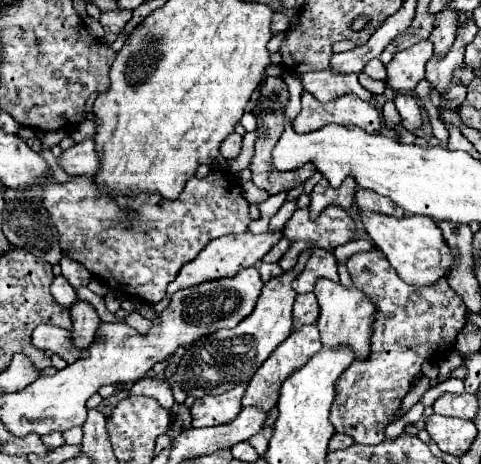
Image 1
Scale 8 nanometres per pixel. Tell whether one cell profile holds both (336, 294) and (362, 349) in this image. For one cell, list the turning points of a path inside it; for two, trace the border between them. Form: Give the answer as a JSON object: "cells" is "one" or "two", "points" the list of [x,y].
{"cells":"one","points":[[348,322]]}

